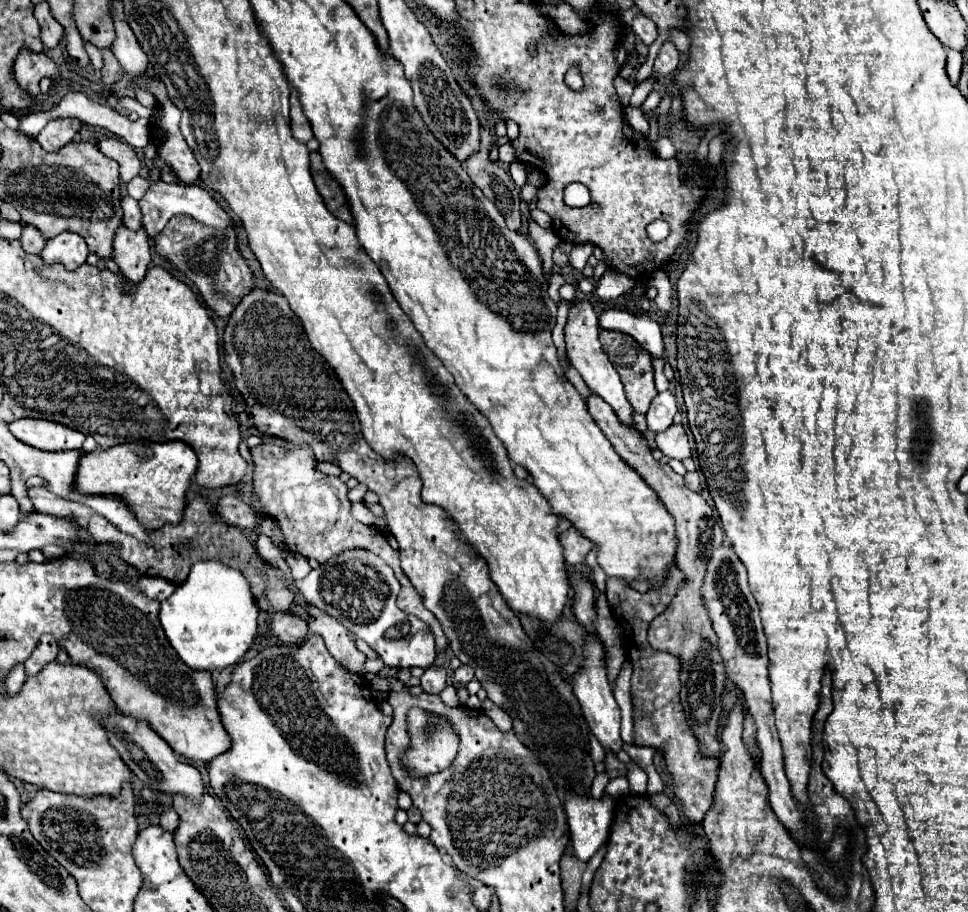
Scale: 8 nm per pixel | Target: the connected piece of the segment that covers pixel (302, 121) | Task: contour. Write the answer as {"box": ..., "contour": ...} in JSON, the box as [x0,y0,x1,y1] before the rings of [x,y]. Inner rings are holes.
{"box":[290,90,312,144],"contour":[[[292,90],[292,94],[290,94],[290,106],[292,106],[292,110],[290,110],[290,116],[292,116],[292,136],[298,142],[304,142],[306,144],[312,138],[312,128],[310,128],[306,116],[300,110],[296,90]]]}

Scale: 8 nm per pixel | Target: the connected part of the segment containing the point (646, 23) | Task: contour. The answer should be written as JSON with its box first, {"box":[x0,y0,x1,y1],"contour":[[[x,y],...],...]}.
{"box":[632,14,658,46],"contour":[[[644,14],[634,18],[632,22],[632,32],[636,34],[636,38],[640,38],[646,46],[652,46],[656,36],[658,36],[658,30],[656,30],[656,24],[652,24],[652,20],[648,20]]]}

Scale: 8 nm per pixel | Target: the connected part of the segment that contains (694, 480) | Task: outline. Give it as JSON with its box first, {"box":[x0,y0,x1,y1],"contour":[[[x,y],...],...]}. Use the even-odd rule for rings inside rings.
{"box":[684,472,704,492],"contour":[[[686,472],[686,474],[684,474],[684,482],[686,482],[686,486],[688,486],[690,490],[696,490],[696,492],[700,492],[700,490],[702,490],[702,484],[704,484],[700,472]]]}

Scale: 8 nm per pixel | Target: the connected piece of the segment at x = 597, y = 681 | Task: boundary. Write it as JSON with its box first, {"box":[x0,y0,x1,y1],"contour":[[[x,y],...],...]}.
{"box":[574,640,624,754],"contour":[[[588,640],[584,652],[586,652],[586,662],[584,662],[584,668],[574,678],[574,694],[582,706],[584,718],[588,722],[592,734],[598,738],[598,742],[604,748],[608,748],[616,754],[624,746],[624,742],[620,738],[620,708],[614,700],[612,686],[608,684],[608,678],[606,678],[606,668],[602,664],[602,648],[600,648],[598,640]]]}

